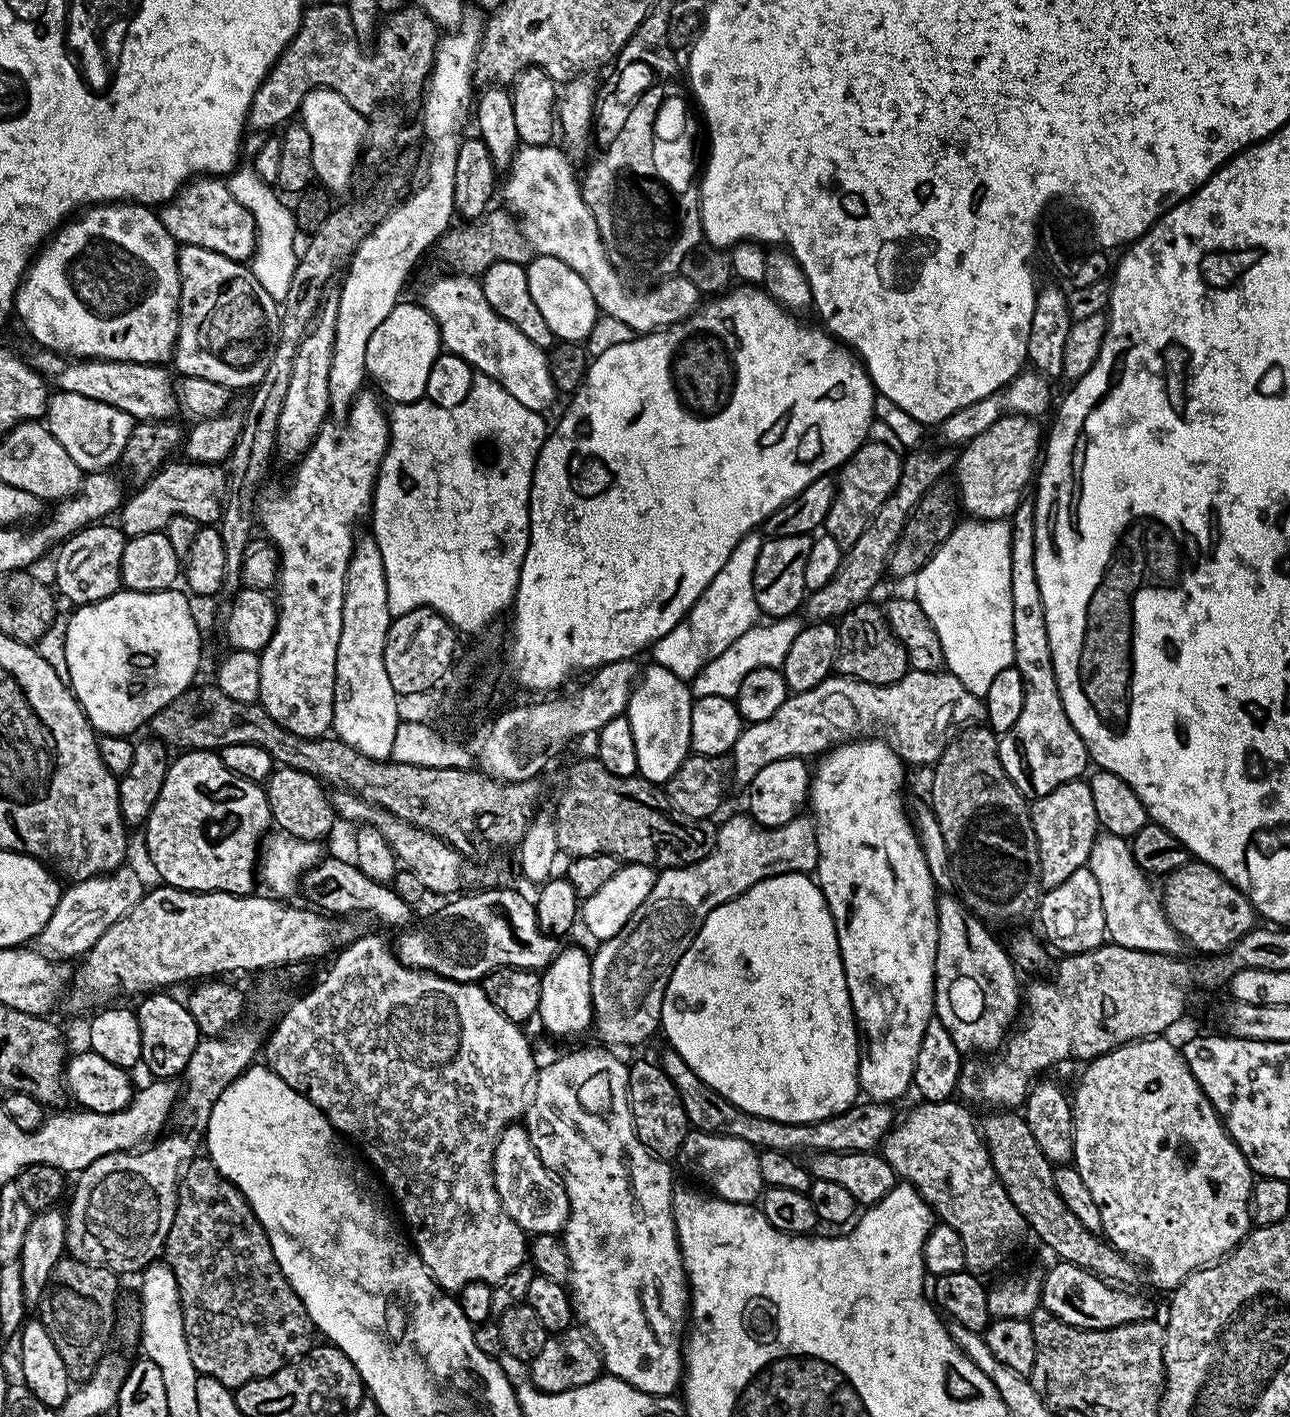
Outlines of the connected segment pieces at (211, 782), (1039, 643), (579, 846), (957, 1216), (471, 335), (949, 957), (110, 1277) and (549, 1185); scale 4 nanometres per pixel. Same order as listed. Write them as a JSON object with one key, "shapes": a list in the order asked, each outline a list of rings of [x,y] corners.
{"shapes":[[[[184,750],[180,756],[168,765],[166,782],[162,782],[162,790],[158,794],[158,802],[154,802],[154,810],[150,810],[148,823],[143,825],[144,844],[148,847],[148,856],[152,859],[152,868],[161,876],[163,883],[170,888],[181,888],[187,892],[229,892],[235,896],[247,896],[253,891],[252,883],[258,880],[258,849],[265,839],[272,824],[272,815],[268,805],[267,791],[257,781],[247,780],[234,774],[222,762],[222,758],[212,750]]],[[[1025,494],[1010,517],[1012,533],[1010,534],[1010,598],[1014,606],[1014,667],[1022,674],[1024,683],[1024,701],[1022,715],[1009,732],[999,737],[1000,761],[1006,774],[1018,786],[1026,798],[1035,798],[1050,794],[1058,786],[1071,780],[1081,779],[1085,775],[1084,767],[1089,767],[1088,747],[1082,742],[1078,730],[1066,718],[1062,698],[1058,694],[1058,682],[1054,674],[1054,662],[1050,654],[1050,634],[1046,634],[1046,610],[1042,606],[1042,590],[1038,590],[1038,570],[1034,566],[1036,549],[1036,502],[1031,495]]],[[[599,758],[591,759],[580,760],[569,770],[560,796],[560,809],[554,812],[556,838],[569,857],[610,854],[621,862],[649,864],[663,870],[697,864],[714,851],[717,825],[711,819],[667,816],[648,805],[647,780],[639,775],[615,776],[602,766]]],[[[955,1099],[943,1100],[937,1104],[917,1103],[917,1108],[897,1123],[884,1138],[882,1155],[901,1181],[915,1188],[916,1193],[932,1207],[933,1213],[948,1224],[962,1238],[964,1267],[977,1274],[992,1272],[1024,1240],[1029,1231],[1028,1223],[1018,1214],[1018,1206],[1010,1202],[1010,1194],[1002,1186],[992,1165],[988,1148],[984,1144],[981,1129],[972,1121],[969,1109]]],[[[444,274],[437,280],[432,280],[424,288],[422,303],[425,310],[434,318],[440,331],[441,345],[447,351],[461,356],[479,375],[494,378],[526,410],[547,413],[547,408],[558,399],[558,393],[552,375],[545,349],[534,346],[522,330],[510,326],[506,318],[502,318],[486,302],[483,283],[471,276],[459,274]]],[[[944,894],[936,901],[936,913],[938,914],[938,946],[936,947],[936,1006],[934,1009],[935,1019],[942,1022],[942,1026],[946,1026],[946,1030],[950,1030],[950,1038],[954,1038],[954,1046],[958,1046],[961,1053],[968,1054],[971,1048],[977,1048],[977,1053],[988,1054],[991,1048],[999,1049],[1003,1045],[1006,1037],[1009,1035],[1010,1029],[1017,1023],[1018,1013],[1022,1008],[1022,984],[1020,988],[1021,977],[1018,975],[1018,969],[1012,963],[1012,957],[1009,956],[1007,947],[1003,943],[999,944],[994,937],[991,936],[989,925],[985,921],[980,920],[968,911],[964,906],[963,900],[952,894]]],[[[61,1258],[48,1279],[44,1296],[38,1305],[38,1319],[50,1330],[62,1362],[66,1362],[69,1381],[83,1382],[94,1374],[101,1356],[109,1351],[108,1339],[116,1324],[117,1273],[81,1260]]],[[[527,1127],[505,1130],[496,1139],[496,1149],[492,1159],[492,1174],[496,1178],[498,1198],[510,1214],[512,1221],[525,1234],[551,1236],[563,1233],[564,1223],[568,1221],[570,1202],[564,1189],[564,1183],[555,1172],[551,1172],[532,1149]]]]}

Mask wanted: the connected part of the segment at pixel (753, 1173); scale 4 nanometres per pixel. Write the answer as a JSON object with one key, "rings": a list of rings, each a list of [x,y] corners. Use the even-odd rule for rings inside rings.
{"rings":[[[692,1130],[682,1142],[678,1160],[694,1175],[701,1176],[721,1201],[729,1204],[750,1204],[759,1201],[766,1187],[762,1170],[758,1170],[759,1157],[760,1152],[752,1145],[742,1142],[742,1138],[715,1136],[709,1132]]]}

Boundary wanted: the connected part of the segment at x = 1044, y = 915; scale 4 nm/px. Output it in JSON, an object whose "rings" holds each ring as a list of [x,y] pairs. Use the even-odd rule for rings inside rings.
{"rings":[[[1085,866],[1074,870],[1066,882],[1047,889],[1039,897],[1040,924],[1044,927],[1043,939],[1060,954],[1089,952],[1105,943],[1106,918],[1102,914],[1102,893],[1098,891],[1098,881]]]}

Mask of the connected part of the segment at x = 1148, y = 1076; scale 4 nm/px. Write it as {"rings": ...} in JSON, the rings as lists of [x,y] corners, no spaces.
{"rings":[[[1168,1038],[1133,1040],[1131,1044],[1121,1044],[1106,1055],[1096,1057],[1081,1074],[1076,1096],[1074,1092],[1071,1101],[1074,1118],[1074,1167],[1078,1174],[1082,1174],[1082,1182],[1086,1182],[1090,1189],[1090,1194],[1098,1205],[1098,1214],[1102,1214],[1103,1235],[1116,1251],[1129,1257],[1137,1256],[1152,1271],[1152,1280],[1158,1287],[1175,1290],[1183,1284],[1188,1273],[1227,1256],[1248,1235],[1254,1173],[1242,1150],[1238,1150],[1238,1146],[1229,1138],[1223,1120],[1217,1116],[1214,1106],[1200,1089],[1196,1076],[1190,1074],[1181,1049],[1177,1045],[1175,1048],[1170,1041],[1164,1039]]]}

